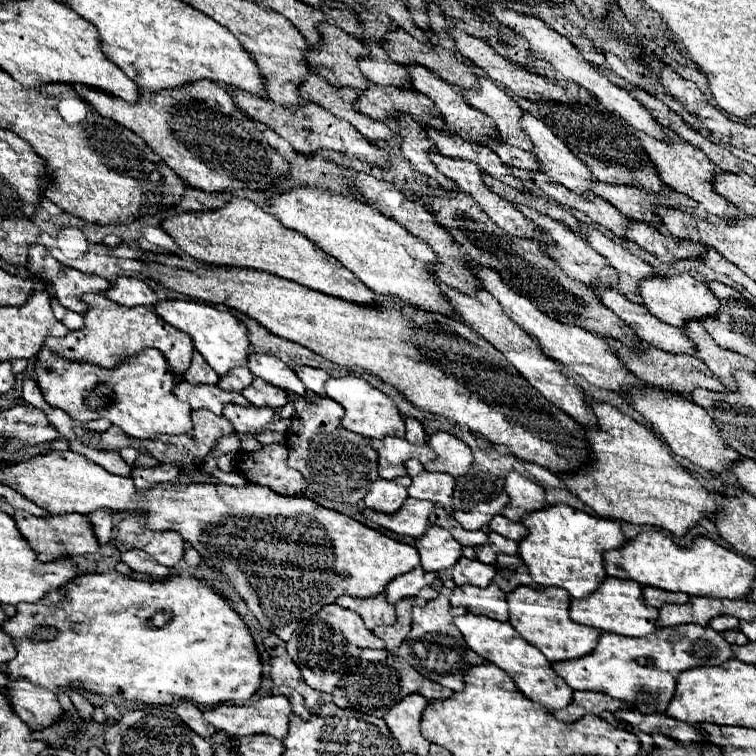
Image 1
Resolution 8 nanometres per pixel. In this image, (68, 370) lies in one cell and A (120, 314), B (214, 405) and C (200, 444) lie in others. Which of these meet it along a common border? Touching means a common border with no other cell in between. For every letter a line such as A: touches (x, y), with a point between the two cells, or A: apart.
A: touches (118, 362)
B: touches (178, 397)
C: touches (171, 434)

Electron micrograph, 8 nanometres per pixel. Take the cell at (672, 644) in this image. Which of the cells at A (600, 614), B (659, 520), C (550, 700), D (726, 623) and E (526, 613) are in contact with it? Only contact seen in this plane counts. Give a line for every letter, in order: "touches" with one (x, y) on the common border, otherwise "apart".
A: touches (629, 635)
B: apart
C: touches (561, 677)
D: touches (714, 629)
E: touches (583, 655)

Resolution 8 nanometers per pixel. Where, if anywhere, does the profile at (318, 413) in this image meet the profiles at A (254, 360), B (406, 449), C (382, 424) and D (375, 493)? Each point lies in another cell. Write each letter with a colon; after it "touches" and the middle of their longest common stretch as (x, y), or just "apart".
A: touches (295, 393)
B: touches (376, 455)
C: touches (342, 416)
D: touches (368, 489)

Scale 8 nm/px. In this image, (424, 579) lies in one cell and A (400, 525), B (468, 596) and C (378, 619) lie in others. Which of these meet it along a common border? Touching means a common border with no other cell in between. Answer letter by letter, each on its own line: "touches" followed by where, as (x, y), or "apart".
A: apart
B: apart
C: touches (388, 601)

